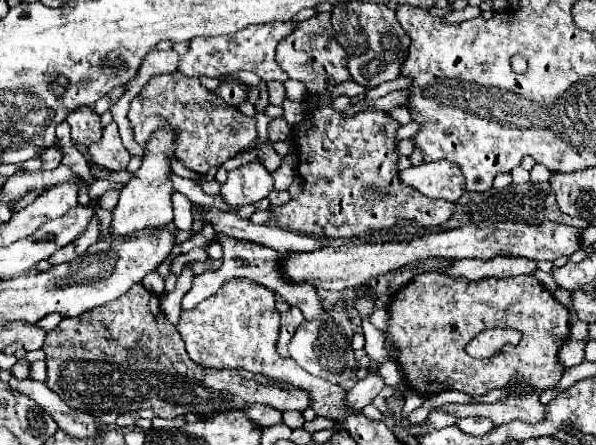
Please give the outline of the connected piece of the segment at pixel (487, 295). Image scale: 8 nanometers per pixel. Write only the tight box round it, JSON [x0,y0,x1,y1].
[387,273,569,397]

